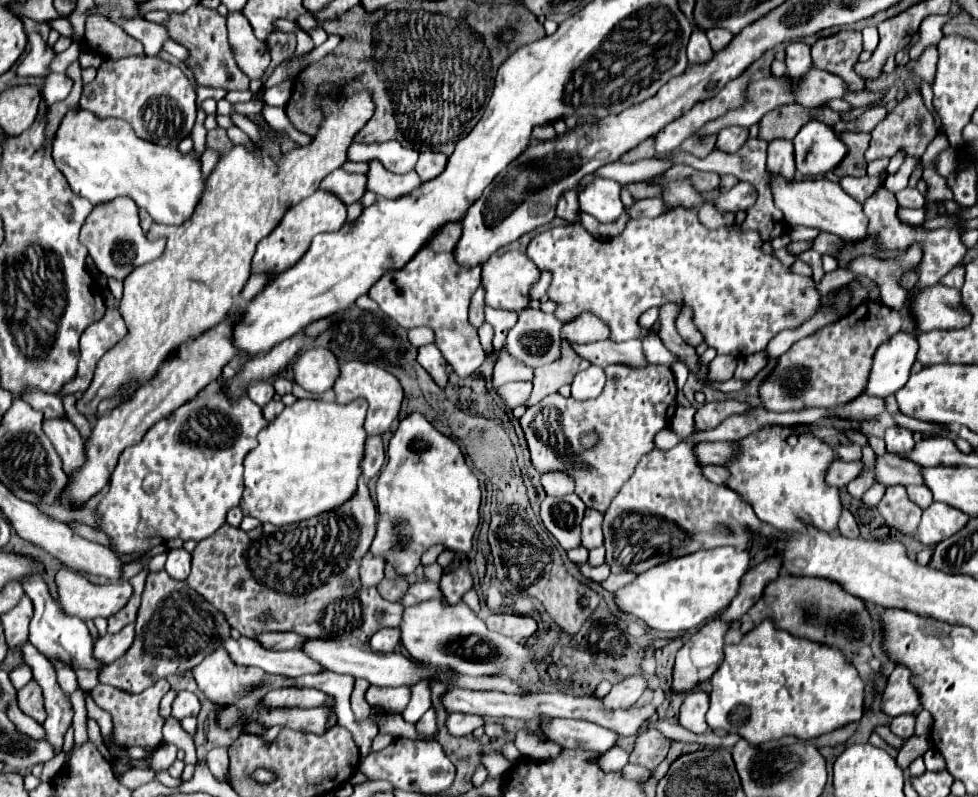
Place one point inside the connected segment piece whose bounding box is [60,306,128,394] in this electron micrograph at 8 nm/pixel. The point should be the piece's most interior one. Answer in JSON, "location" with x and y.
{"location":[99,337]}

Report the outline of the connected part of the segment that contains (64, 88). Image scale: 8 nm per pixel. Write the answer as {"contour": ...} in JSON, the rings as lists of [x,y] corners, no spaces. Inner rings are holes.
{"contour":[[[48,74],[44,82],[44,104],[46,110],[50,104],[64,100],[72,90],[72,80],[66,74]]]}

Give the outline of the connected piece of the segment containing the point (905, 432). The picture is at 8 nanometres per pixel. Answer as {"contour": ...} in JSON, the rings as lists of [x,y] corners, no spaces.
{"contour":[[[888,428],[884,434],[884,442],[886,442],[886,450],[890,454],[896,452],[908,452],[908,448],[912,448],[914,440],[912,440],[912,432],[908,428]]]}

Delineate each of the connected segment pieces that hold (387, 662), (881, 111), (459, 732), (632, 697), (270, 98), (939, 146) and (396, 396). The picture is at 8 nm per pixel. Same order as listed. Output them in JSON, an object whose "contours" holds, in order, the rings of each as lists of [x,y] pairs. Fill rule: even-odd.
{"contours":[[[[308,638],[302,648],[306,656],[310,656],[314,662],[318,662],[322,668],[336,672],[336,674],[350,674],[354,678],[364,678],[374,686],[412,686],[418,680],[432,678],[426,668],[416,666],[410,658],[392,652],[392,654],[380,654],[372,652],[368,644],[362,644],[356,638],[346,640],[328,640],[328,638]]],[[[878,106],[878,108],[870,108],[866,110],[860,118],[852,120],[852,122],[838,122],[834,124],[834,130],[840,134],[840,132],[872,132],[884,118],[886,118],[886,108],[884,106]]],[[[452,712],[448,716],[448,730],[452,736],[470,736],[478,726],[484,726],[484,718],[482,716],[474,716],[474,714],[460,714],[460,712]]],[[[642,674],[624,678],[616,686],[612,686],[610,694],[604,698],[604,706],[606,708],[630,708],[642,696],[646,686],[648,686],[648,680]]],[[[290,80],[271,87],[266,90],[264,101],[270,106],[285,107],[292,95],[293,87],[293,82]]],[[[936,136],[936,140],[928,146],[928,152],[924,152],[924,156],[922,156],[922,160],[924,160],[924,164],[928,164],[928,160],[932,160],[932,156],[936,156],[936,152],[942,152],[946,146],[950,146],[948,144],[948,140],[944,140],[944,136]]],[[[344,362],[340,364],[340,376],[334,384],[334,394],[336,394],[336,402],[338,404],[348,404],[356,398],[366,398],[368,400],[368,416],[364,420],[364,430],[366,434],[384,434],[390,424],[398,418],[398,412],[400,412],[400,404],[402,404],[402,398],[404,398],[404,392],[398,384],[398,380],[382,370],[380,366],[374,366],[374,364],[366,364],[366,362]]]]}

